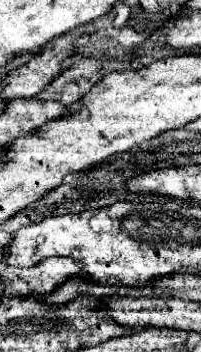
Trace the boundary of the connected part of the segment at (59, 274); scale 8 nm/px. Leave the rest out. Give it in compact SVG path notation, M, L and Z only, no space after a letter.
M51 257L37 264L35 268L31 268L31 278L39 276L39 294L47 294L53 292L65 280L77 276L79 270L81 264L73 262L71 258Z

